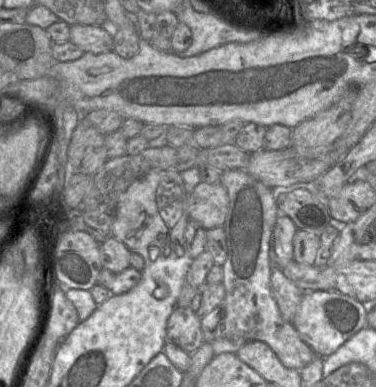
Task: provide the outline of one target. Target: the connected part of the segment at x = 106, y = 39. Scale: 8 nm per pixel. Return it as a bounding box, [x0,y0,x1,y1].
[70,25,113,54]

